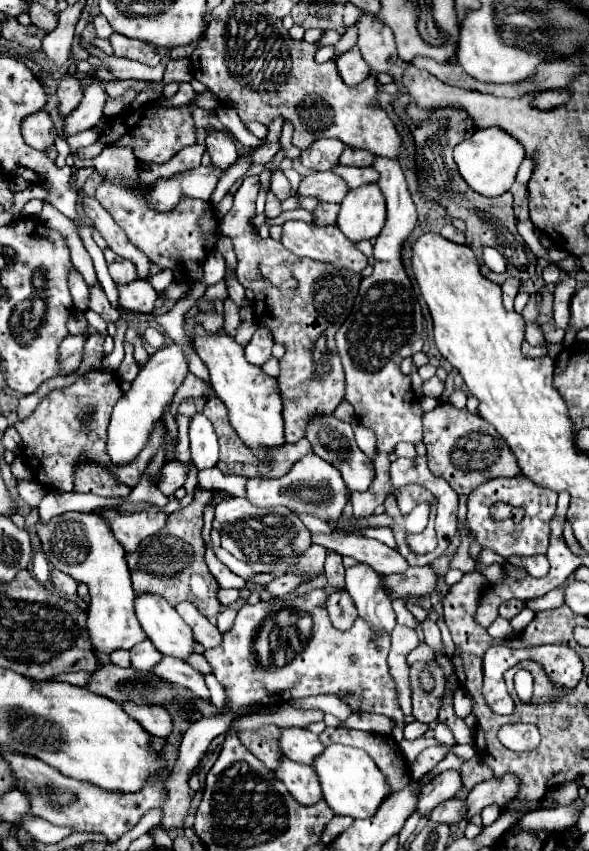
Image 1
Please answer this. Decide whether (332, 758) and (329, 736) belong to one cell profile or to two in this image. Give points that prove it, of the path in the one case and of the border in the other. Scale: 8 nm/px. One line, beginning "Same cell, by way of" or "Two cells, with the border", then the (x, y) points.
Two cells, with the border (325, 747), (338, 743), (363, 748), (368, 753), (368, 756), (372, 757), (376, 766), (384, 773), (393, 791)

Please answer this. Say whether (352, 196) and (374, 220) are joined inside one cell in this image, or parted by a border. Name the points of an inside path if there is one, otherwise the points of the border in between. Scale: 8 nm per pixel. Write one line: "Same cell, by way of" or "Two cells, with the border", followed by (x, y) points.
Same cell, by way of (368, 211)

